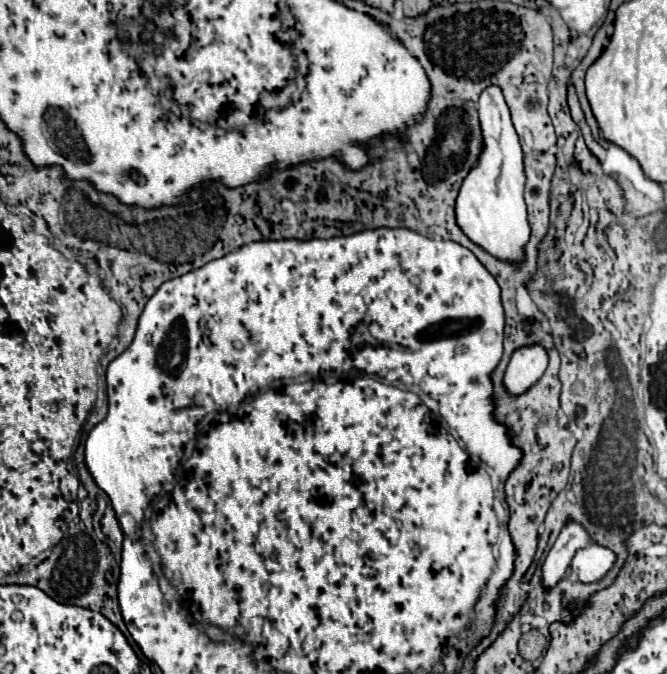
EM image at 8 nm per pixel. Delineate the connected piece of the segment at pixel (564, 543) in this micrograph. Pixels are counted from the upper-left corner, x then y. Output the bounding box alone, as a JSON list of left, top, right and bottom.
[541,522,589,590]

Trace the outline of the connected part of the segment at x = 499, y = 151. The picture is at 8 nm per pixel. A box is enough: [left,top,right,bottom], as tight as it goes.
[457,88,529,260]

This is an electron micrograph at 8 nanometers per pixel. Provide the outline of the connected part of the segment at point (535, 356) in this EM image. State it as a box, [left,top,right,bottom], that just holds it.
[503,344,547,396]

